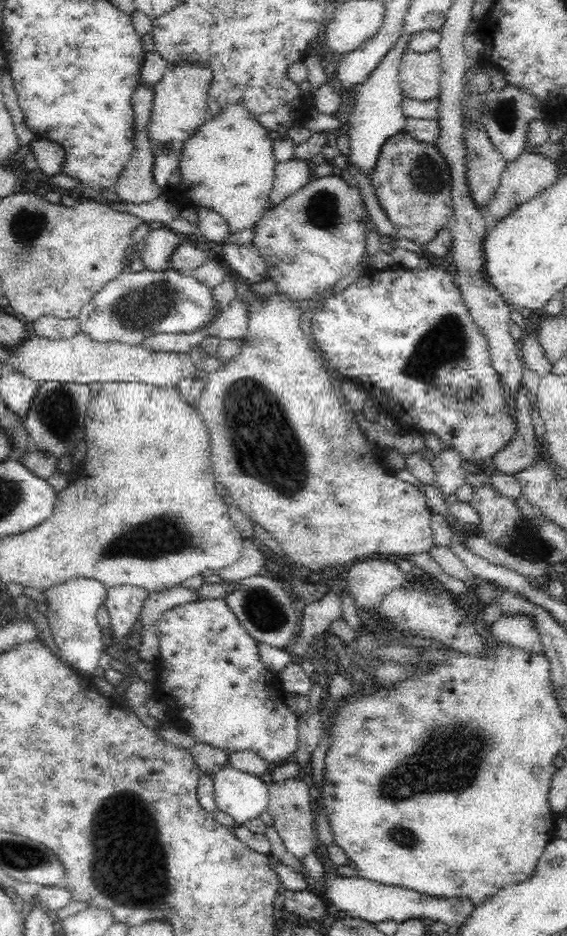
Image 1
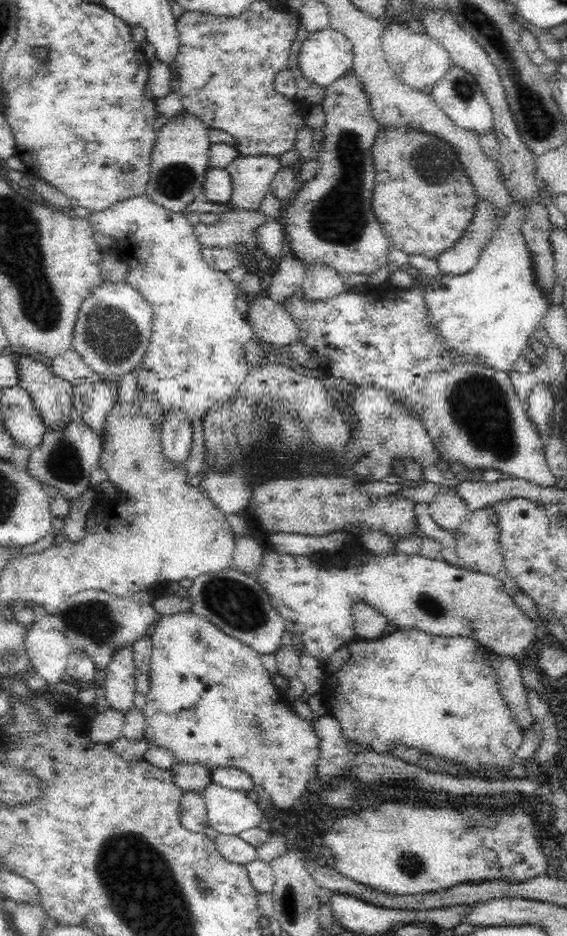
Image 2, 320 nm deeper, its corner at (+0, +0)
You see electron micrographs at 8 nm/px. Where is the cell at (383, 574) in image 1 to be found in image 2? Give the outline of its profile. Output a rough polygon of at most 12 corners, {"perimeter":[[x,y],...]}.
{"perimeter":[[370,605],[353,606],[357,639],[388,634],[388,620]]}

